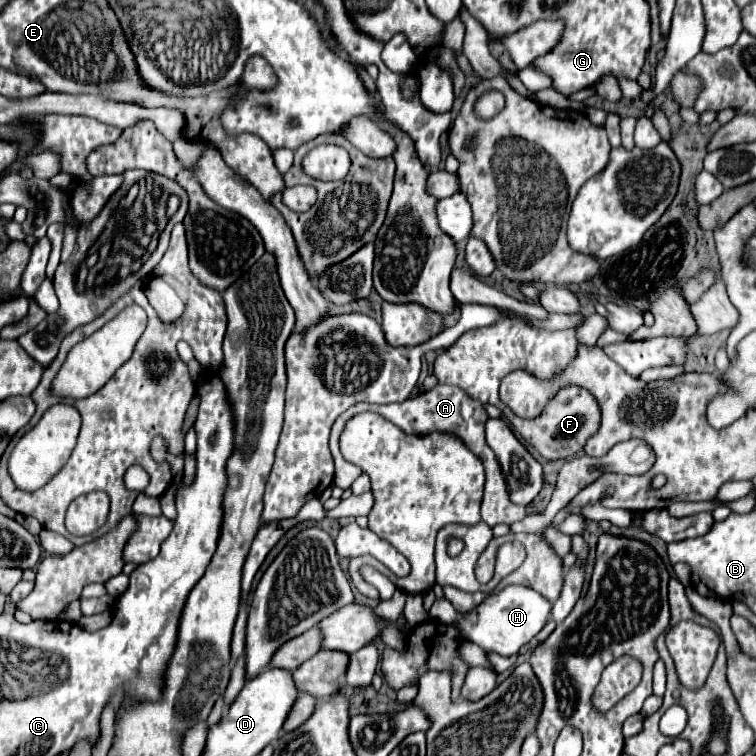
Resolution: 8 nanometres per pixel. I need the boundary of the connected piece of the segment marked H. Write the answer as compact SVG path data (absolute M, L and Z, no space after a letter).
M509 585L499 593L489 595L473 613L457 615L453 605L447 599L435 599L435 603L429 609L429 617L441 623L459 623L463 633L469 637L469 641L477 643L481 649L489 653L497 653L503 657L515 655L523 645L527 645L547 623L551 611L551 603L543 599L533 589L527 589L523 585Z

